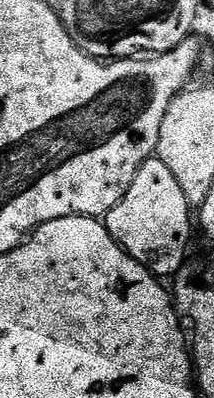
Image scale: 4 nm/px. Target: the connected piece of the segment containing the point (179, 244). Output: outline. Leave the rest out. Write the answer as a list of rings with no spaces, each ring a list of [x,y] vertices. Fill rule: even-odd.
[[[157,156],[141,164],[137,176],[133,176],[133,184],[129,184],[129,192],[125,192],[125,196],[121,196],[118,204],[105,215],[105,225],[116,244],[160,280],[178,274],[183,263],[188,261],[187,245],[191,242],[191,226],[193,230],[193,207],[185,200],[185,192],[181,192],[177,176],[173,176],[173,172],[169,172],[169,167]]]

